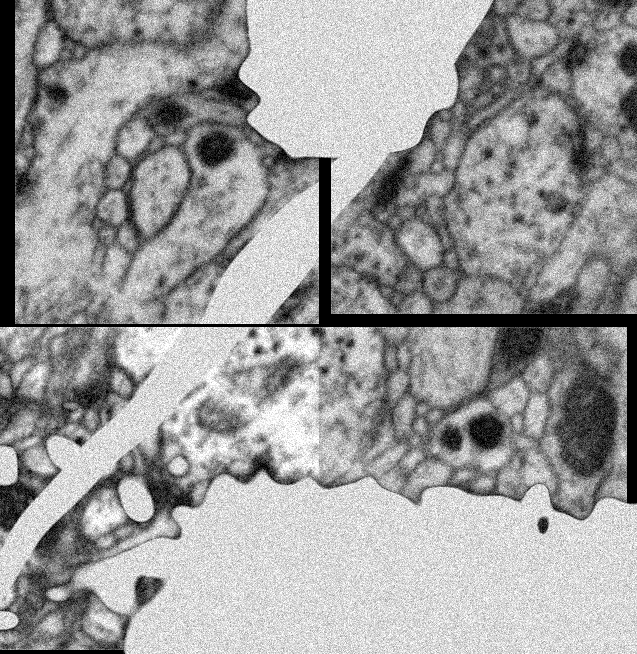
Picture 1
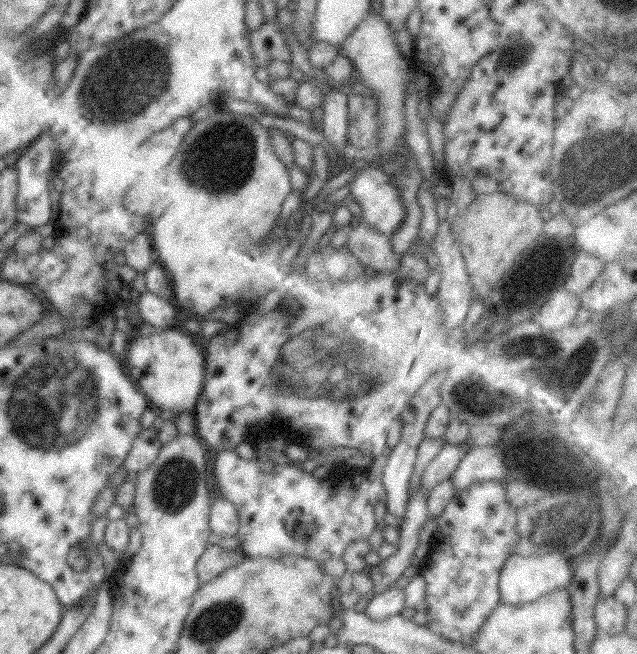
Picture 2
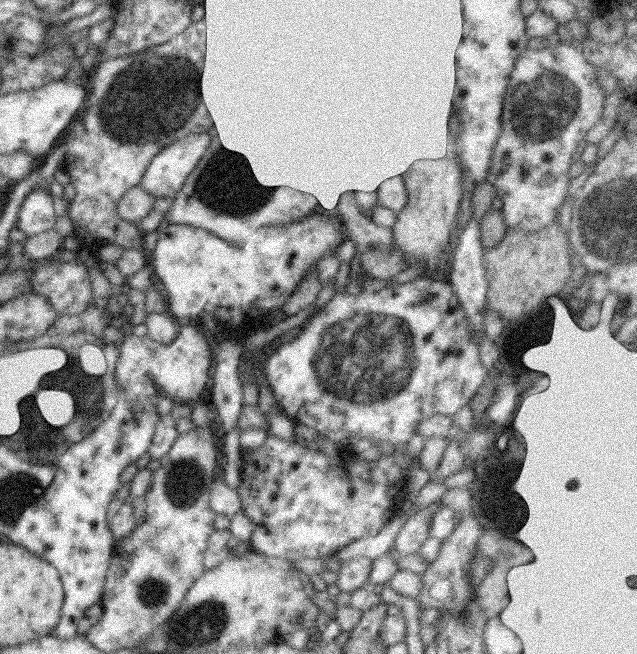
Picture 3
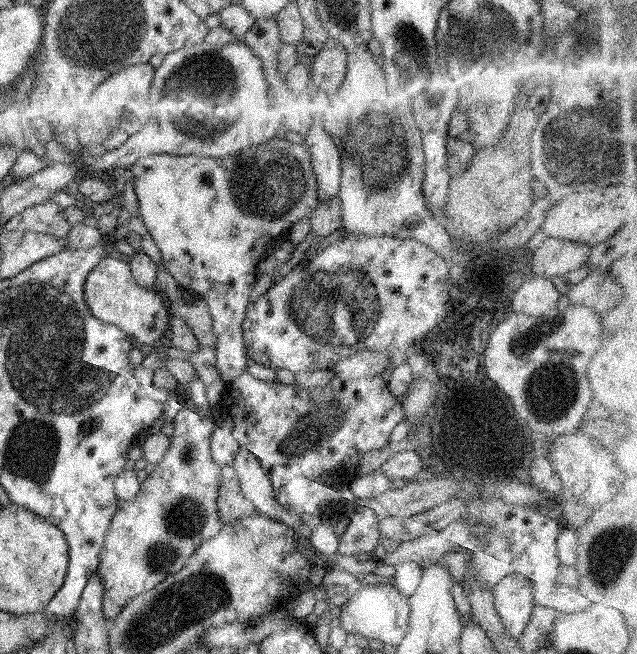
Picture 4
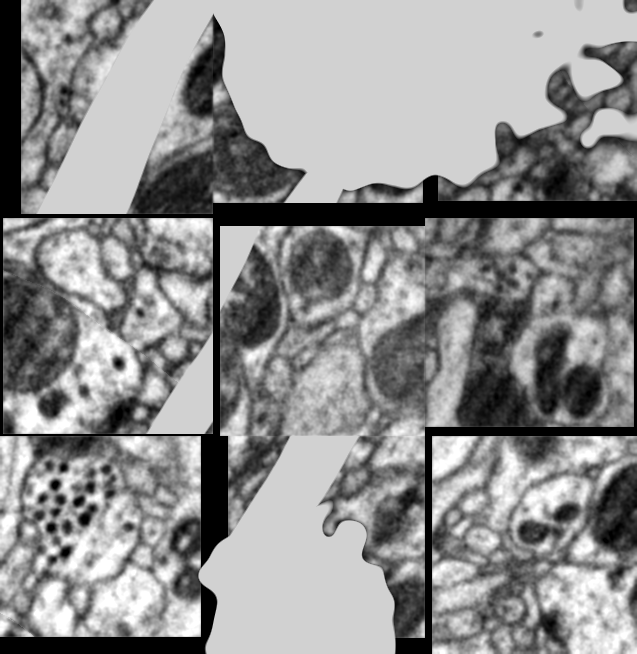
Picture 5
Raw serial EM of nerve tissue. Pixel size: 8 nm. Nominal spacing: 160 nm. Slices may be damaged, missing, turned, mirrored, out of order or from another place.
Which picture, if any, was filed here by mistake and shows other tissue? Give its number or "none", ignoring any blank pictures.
none

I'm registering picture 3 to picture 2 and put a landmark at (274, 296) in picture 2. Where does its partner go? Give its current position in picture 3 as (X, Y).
(286, 296)

